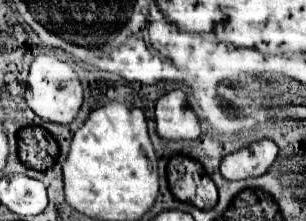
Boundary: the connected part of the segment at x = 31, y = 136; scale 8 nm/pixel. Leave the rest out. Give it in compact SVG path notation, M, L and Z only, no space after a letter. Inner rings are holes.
M29 126L19 130L19 160L33 170L47 170L59 156L55 138L41 126Z

